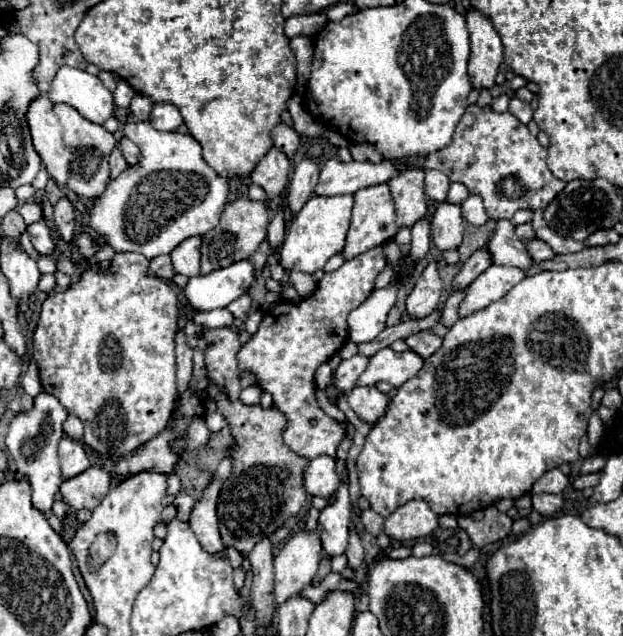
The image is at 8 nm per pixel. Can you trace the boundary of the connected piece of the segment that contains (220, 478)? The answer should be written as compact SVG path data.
M229 449L225 453L225 459L221 459L219 469L213 475L213 481L207 485L205 495L201 497L201 501L195 503L195 509L189 519L189 525L193 533L197 535L201 547L211 555L225 551L221 535L219 535L219 523L217 523L217 499L219 499L223 481L231 475L231 469L233 469L233 459L231 459L231 449Z

